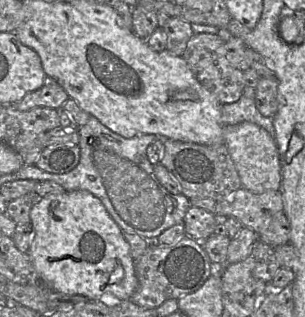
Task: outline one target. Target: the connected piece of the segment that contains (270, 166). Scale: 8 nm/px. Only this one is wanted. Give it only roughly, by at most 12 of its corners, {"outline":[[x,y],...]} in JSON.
{"outline":[[251,122],[224,126],[242,187],[281,190],[275,138]]}

